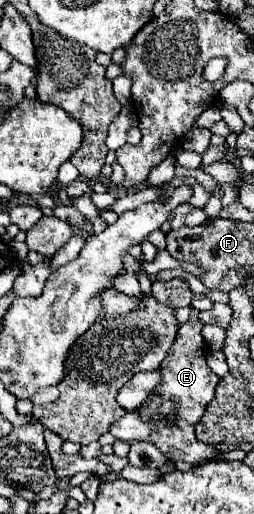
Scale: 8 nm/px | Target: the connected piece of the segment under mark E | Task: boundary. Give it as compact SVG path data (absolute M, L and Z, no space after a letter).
M191 309L189 321L179 327L173 347L169 349L165 363L161 363L161 385L153 393L153 399L149 399L149 403L145 403L141 411L137 411L141 419L149 419L149 427L153 427L153 435L149 437L149 441L171 461L187 461L191 465L213 461L223 453L217 447L201 443L193 437L193 427L197 419L201 419L207 403L215 397L215 387L219 383L219 377L205 363L207 345L201 337L203 323L197 319L197 313L197 309Z

